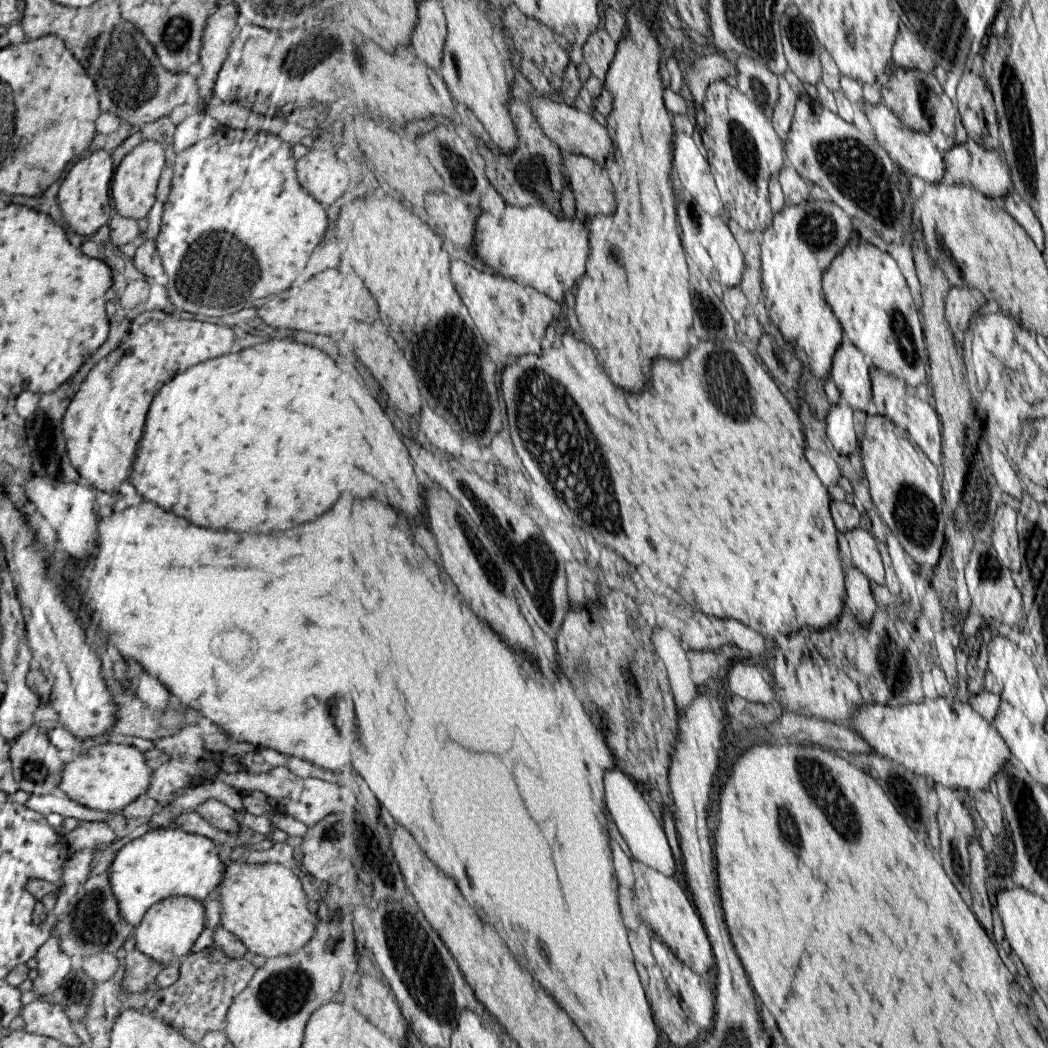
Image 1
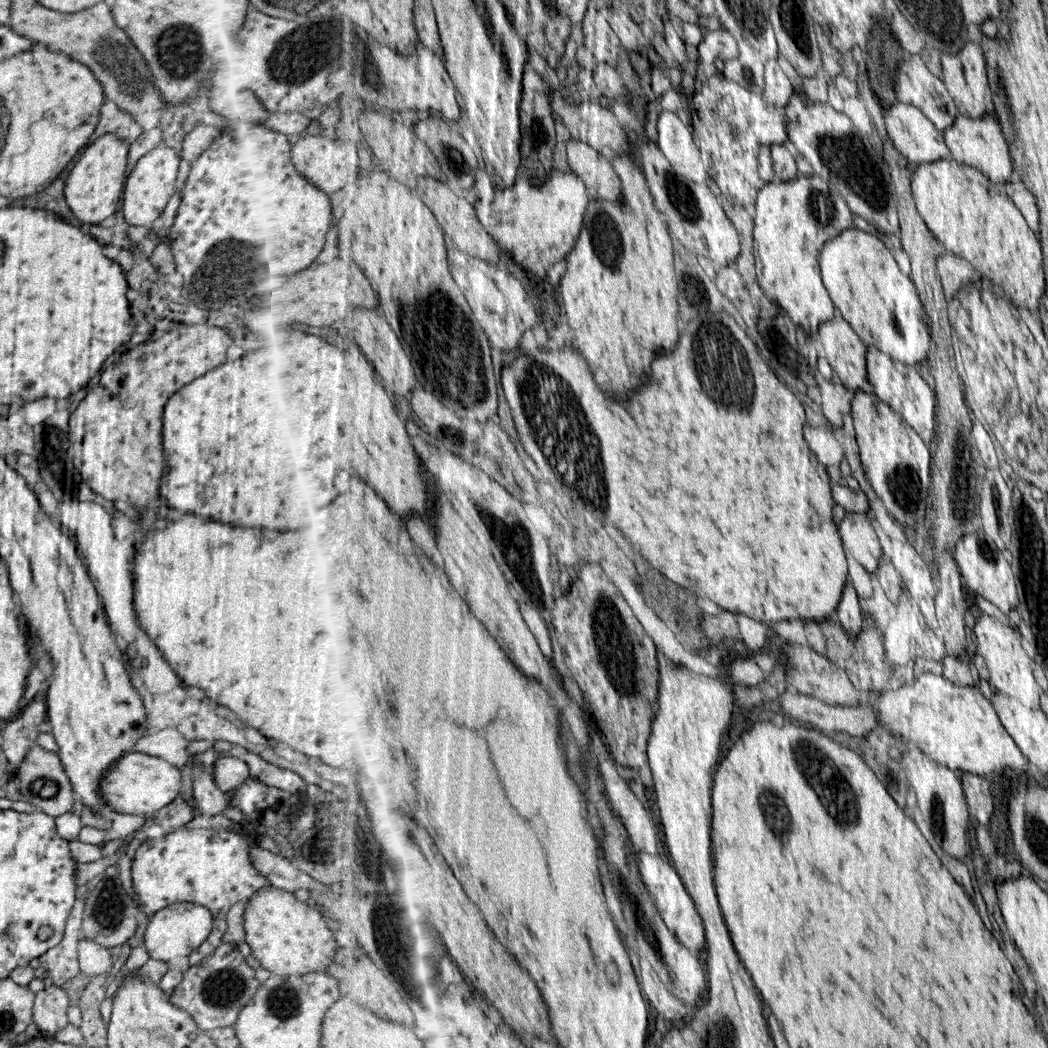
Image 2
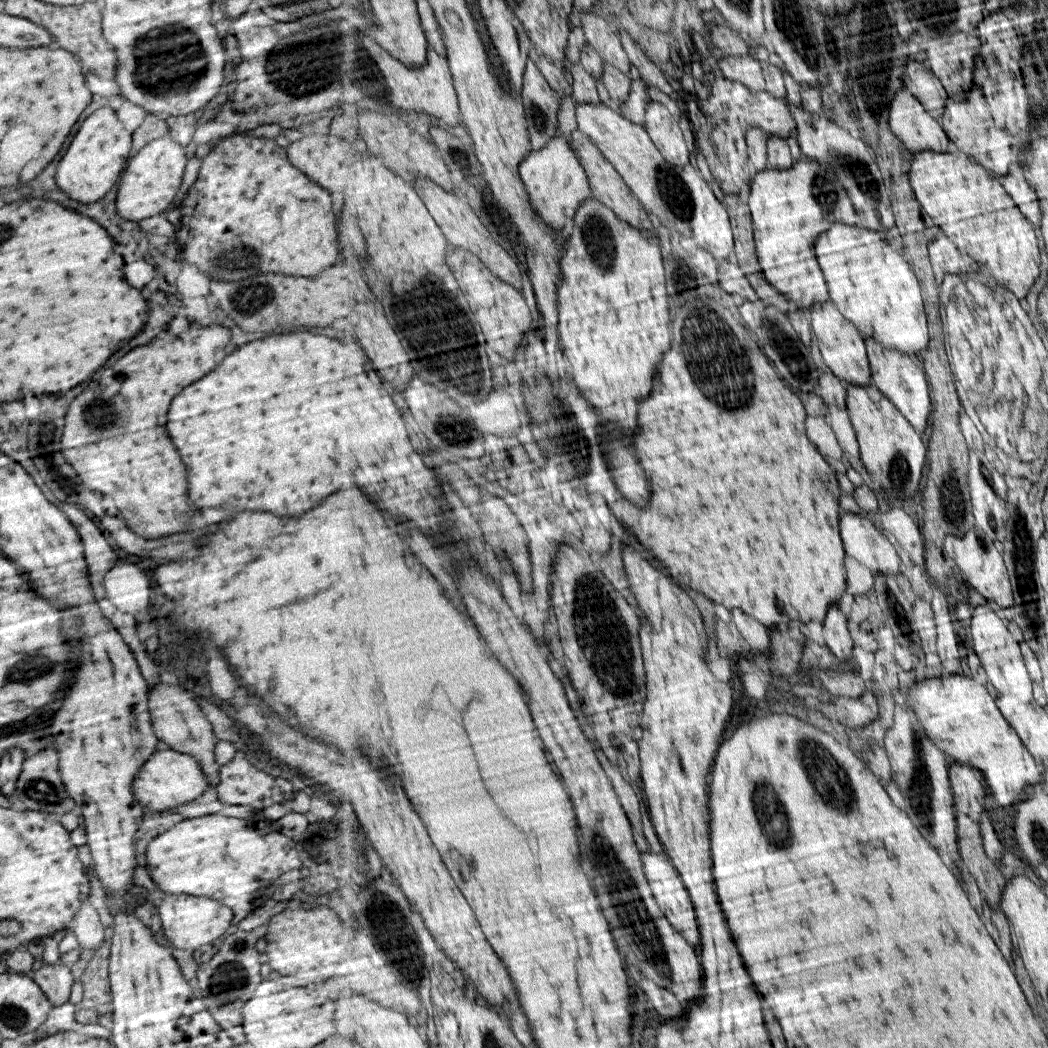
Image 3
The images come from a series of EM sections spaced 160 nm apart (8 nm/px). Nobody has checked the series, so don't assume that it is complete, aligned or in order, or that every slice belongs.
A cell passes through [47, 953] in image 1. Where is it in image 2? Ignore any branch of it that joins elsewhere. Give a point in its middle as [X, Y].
[61, 963]

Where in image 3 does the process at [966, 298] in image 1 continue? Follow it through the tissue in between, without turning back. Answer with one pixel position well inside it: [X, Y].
[947, 259]

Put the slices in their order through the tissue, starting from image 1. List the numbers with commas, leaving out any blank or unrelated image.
1, 2, 3

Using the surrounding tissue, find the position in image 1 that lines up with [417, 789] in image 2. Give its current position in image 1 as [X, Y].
[418, 795]

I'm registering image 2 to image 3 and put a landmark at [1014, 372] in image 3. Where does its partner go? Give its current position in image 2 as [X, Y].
[1013, 366]

